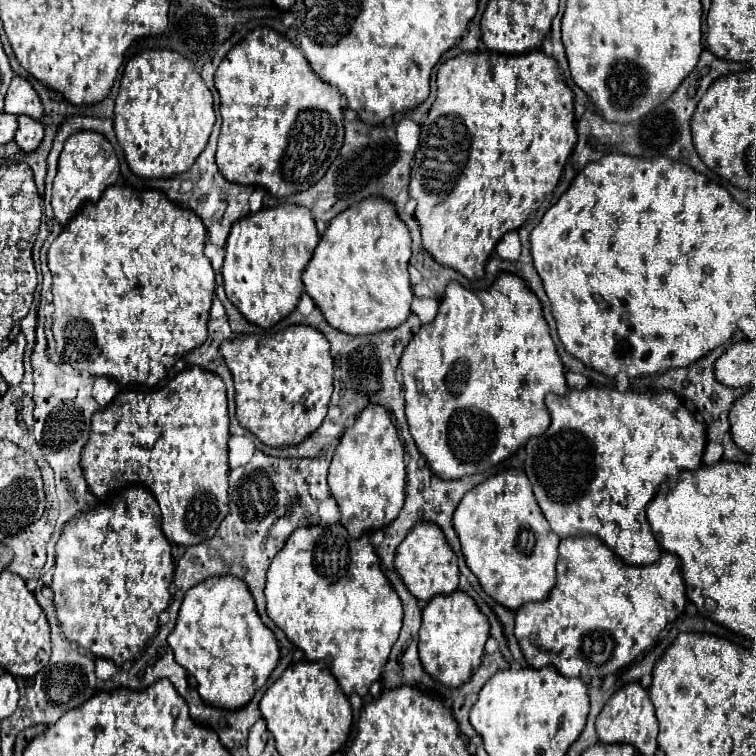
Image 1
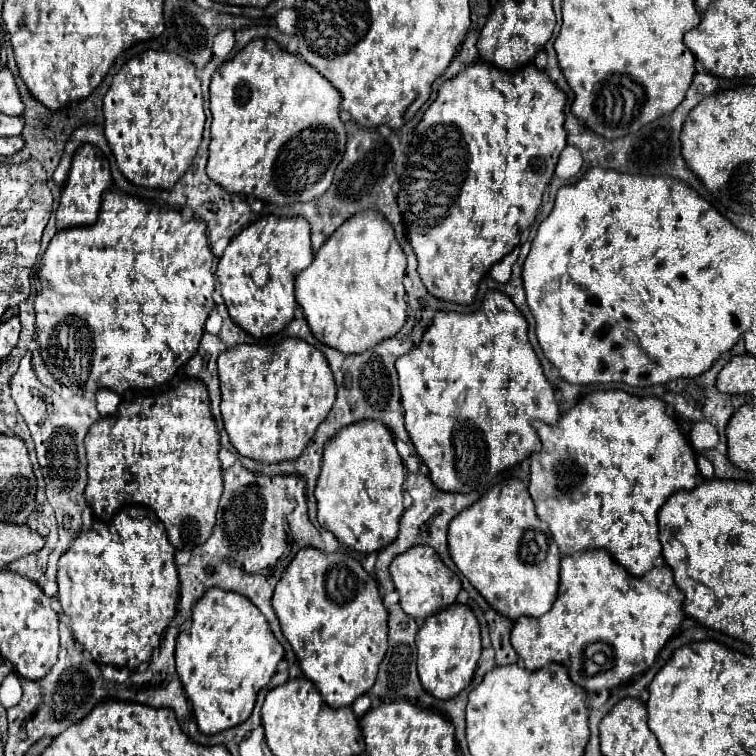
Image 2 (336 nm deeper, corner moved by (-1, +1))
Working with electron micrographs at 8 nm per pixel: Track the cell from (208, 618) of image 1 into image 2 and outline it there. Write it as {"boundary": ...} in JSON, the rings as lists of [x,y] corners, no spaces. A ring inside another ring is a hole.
{"boundary":[[[211,588],[205,592],[193,606],[193,624],[189,632],[179,634],[175,648],[177,674],[183,682],[187,698],[193,704],[199,730],[203,734],[217,734],[245,722],[253,712],[257,692],[269,684],[281,658],[283,646],[275,640],[265,616],[261,616],[259,608],[249,598],[235,592],[225,592],[221,588]]]}

